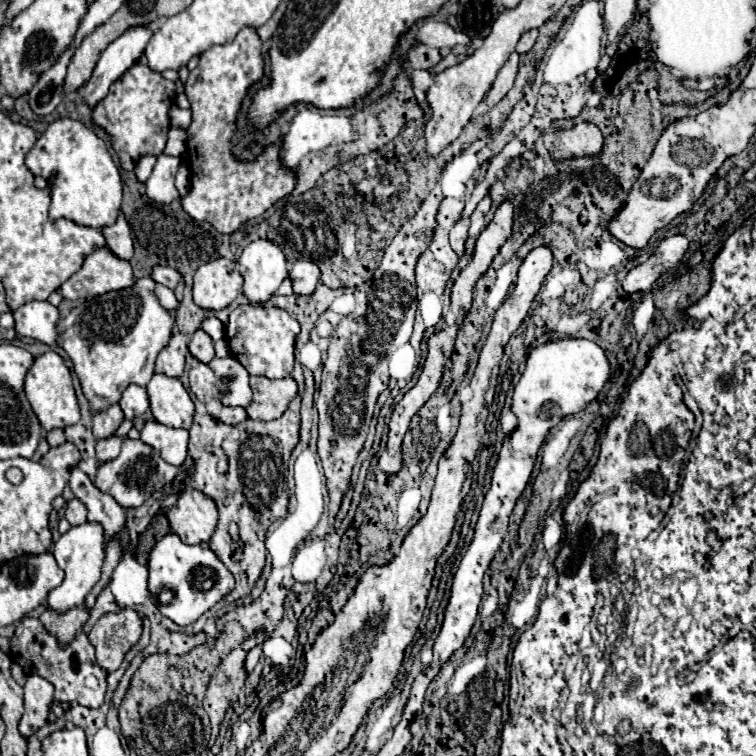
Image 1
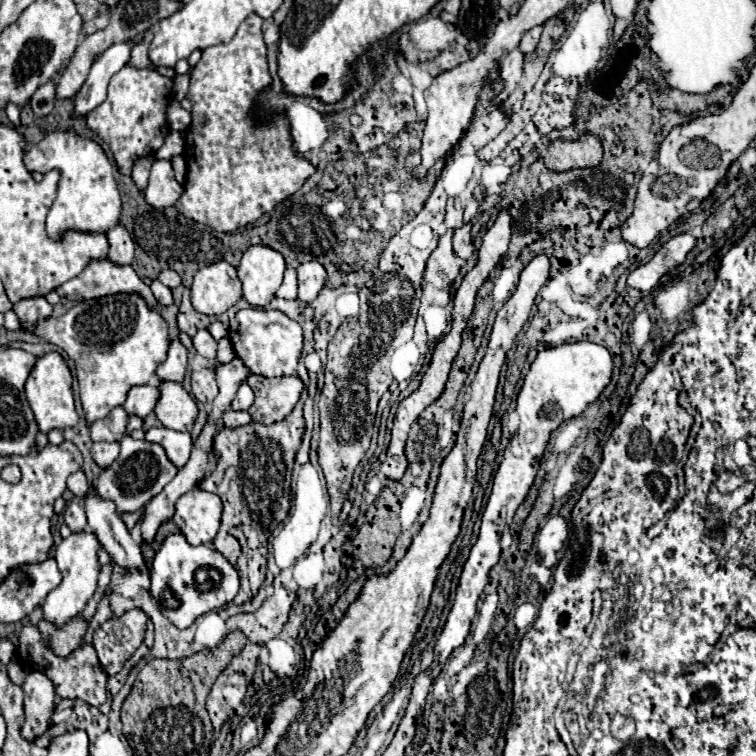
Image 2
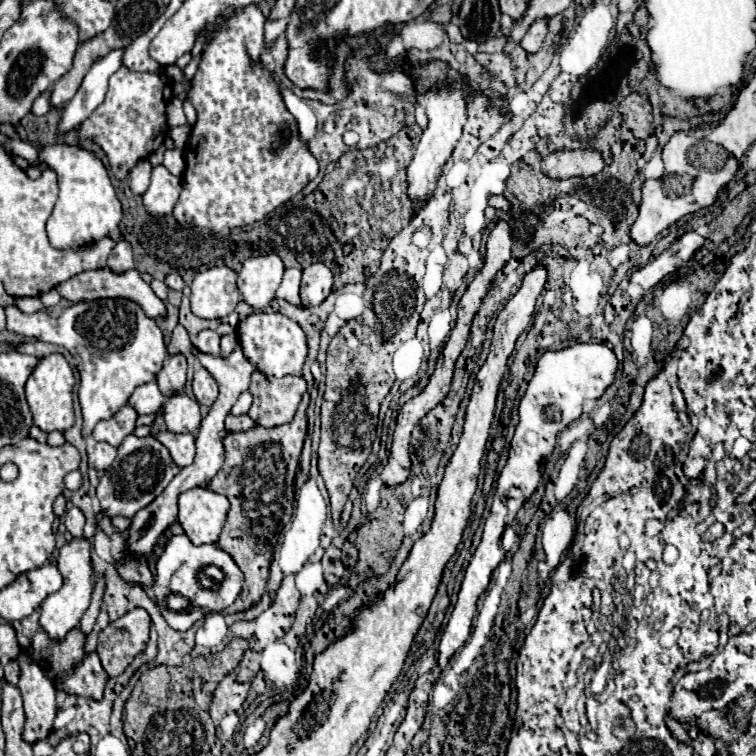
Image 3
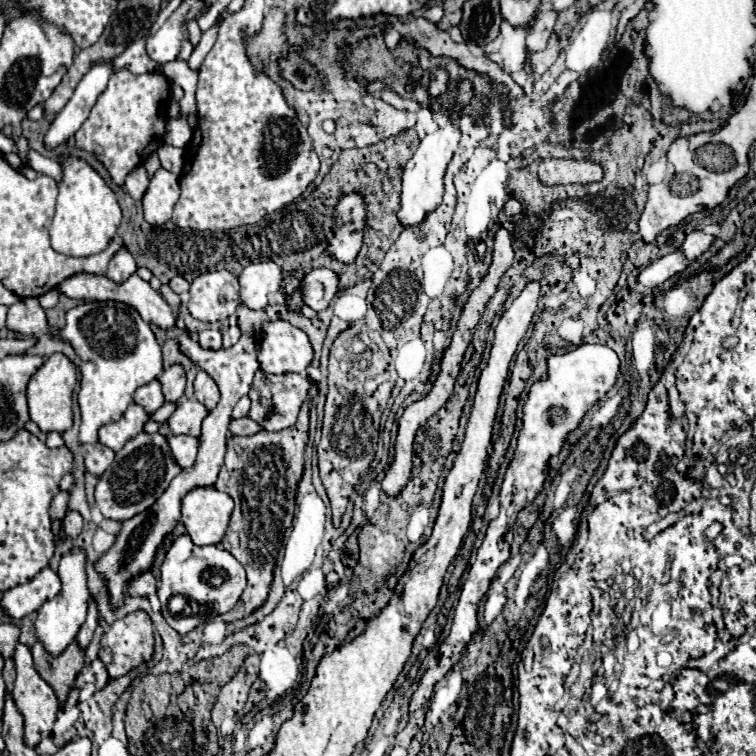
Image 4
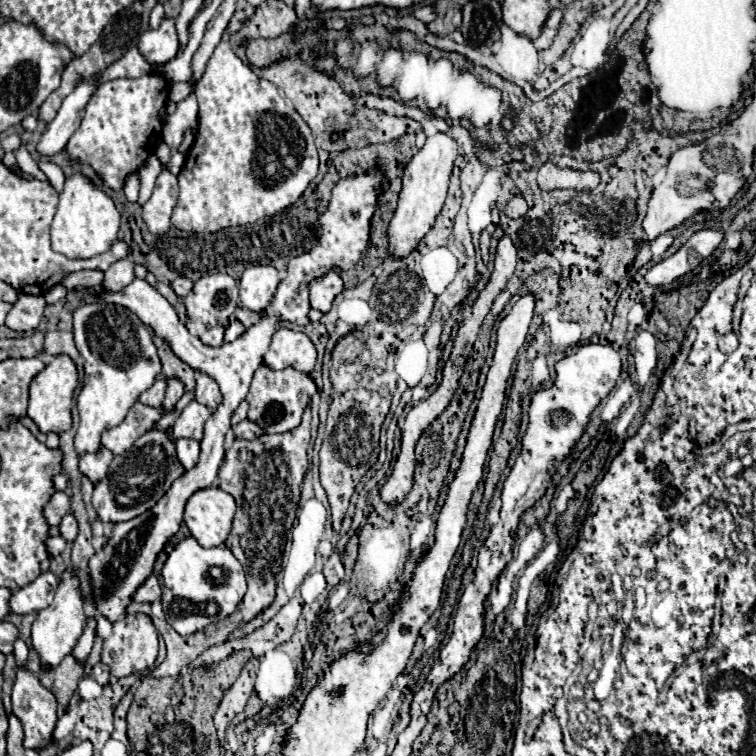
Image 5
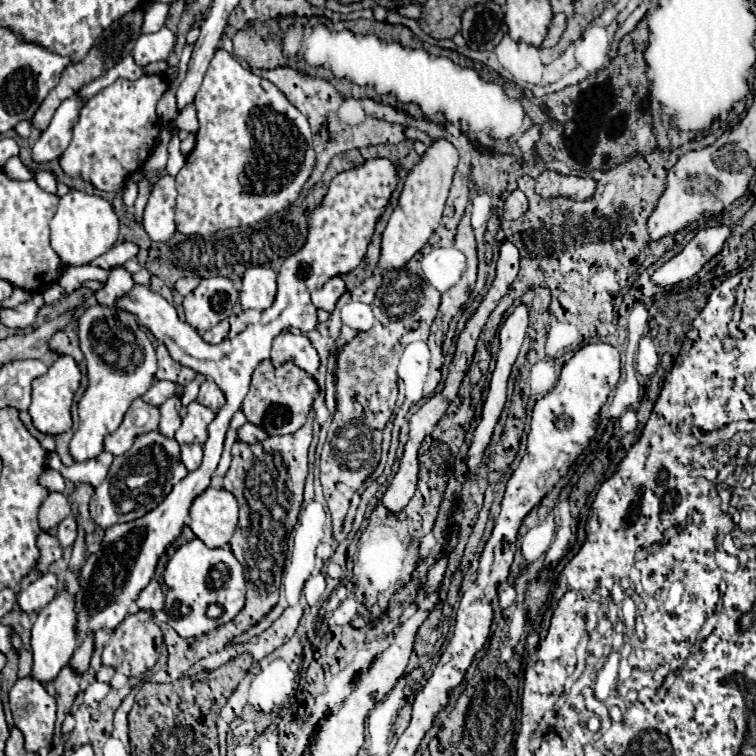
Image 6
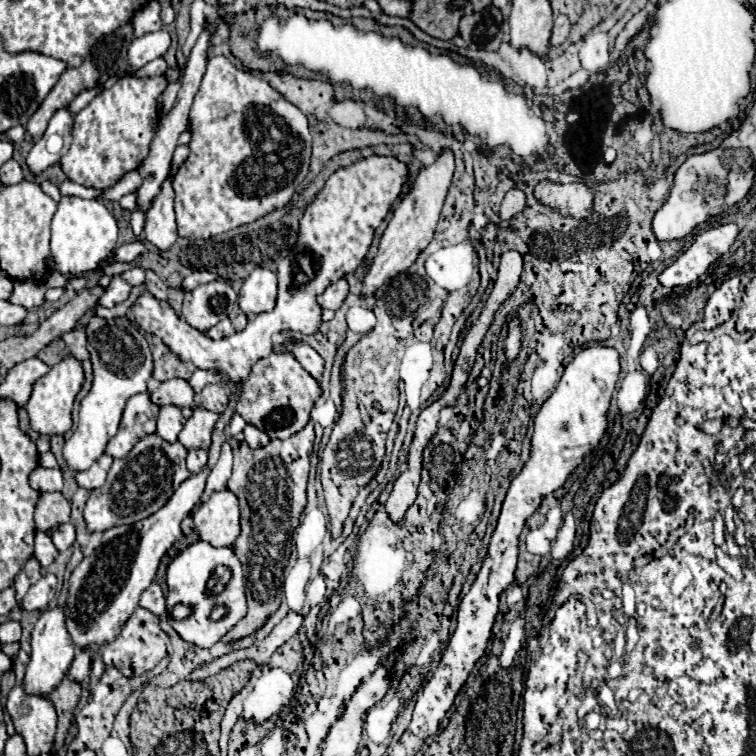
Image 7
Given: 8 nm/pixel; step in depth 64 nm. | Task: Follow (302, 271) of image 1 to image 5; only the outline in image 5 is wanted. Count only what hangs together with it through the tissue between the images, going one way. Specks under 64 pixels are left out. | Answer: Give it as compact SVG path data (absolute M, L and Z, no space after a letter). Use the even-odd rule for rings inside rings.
M334 270L326 272L324 276L320 276L320 280L312 280L310 284L310 306L320 312L328 312L332 306L332 300L342 290L344 290L342 278Z

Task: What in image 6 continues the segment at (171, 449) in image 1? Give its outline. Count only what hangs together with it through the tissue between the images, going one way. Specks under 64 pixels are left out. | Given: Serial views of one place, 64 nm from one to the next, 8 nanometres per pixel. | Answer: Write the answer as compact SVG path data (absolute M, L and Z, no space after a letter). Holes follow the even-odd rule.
M182 444L180 458L188 470L196 470L202 462L202 446L200 444Z

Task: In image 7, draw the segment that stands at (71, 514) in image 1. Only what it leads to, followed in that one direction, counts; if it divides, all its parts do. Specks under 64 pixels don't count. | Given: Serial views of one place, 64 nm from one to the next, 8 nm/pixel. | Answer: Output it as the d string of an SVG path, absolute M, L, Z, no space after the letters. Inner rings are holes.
M72 522L60 524L60 526L52 532L52 542L54 542L54 546L56 546L60 552L62 552L62 550L68 550L70 546L74 546L74 542L76 542L74 524L72 524Z

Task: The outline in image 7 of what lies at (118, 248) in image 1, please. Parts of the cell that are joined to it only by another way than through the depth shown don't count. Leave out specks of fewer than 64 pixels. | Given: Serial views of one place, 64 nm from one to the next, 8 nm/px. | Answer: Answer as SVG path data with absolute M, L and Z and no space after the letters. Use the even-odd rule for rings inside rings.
M112 276L112 282L104 290L104 294L100 296L98 304L100 306L106 306L106 308L112 308L112 306L124 302L130 296L130 290L132 290L132 286L122 276Z

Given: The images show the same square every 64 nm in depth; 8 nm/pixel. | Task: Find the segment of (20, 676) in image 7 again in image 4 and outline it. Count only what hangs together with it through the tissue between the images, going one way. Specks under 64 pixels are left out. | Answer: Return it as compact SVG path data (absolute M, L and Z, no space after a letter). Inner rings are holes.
M40 640L30 648L38 674L54 688L58 700L66 700L76 674L84 668L84 652L76 648L76 640L60 656L48 656Z

